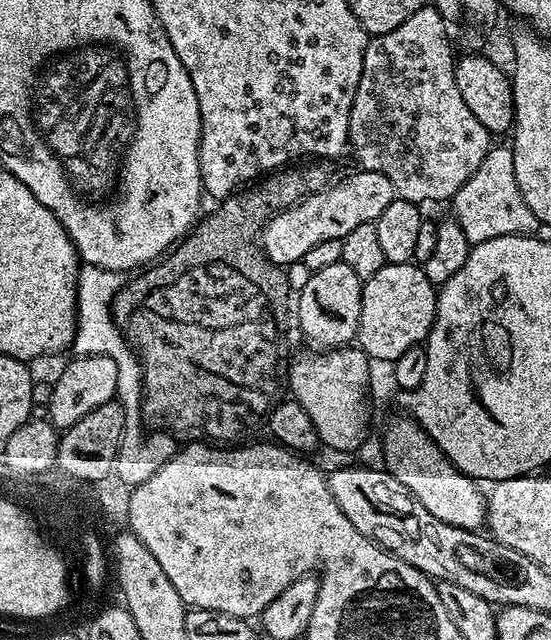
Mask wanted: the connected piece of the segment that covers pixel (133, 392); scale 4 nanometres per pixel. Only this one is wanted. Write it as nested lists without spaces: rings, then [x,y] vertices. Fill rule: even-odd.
[[[83,264],[79,281],[75,284],[75,356],[108,356],[117,362],[117,403],[128,412],[138,411],[143,403],[143,365],[135,349],[123,339],[115,319],[111,317],[111,303],[123,289],[125,276],[122,272],[105,270],[92,264]]]

